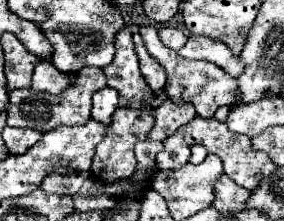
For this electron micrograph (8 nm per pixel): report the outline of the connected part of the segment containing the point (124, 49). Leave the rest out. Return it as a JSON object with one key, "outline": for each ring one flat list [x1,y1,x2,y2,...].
{"outline":[[122,27,116,35,116,55,114,61,102,69,108,81,108,87,116,89,122,97,126,99,136,99,136,101,148,101,152,97,144,77,140,75,138,69,138,57,134,51,134,41,132,41,132,31,128,27]]}

